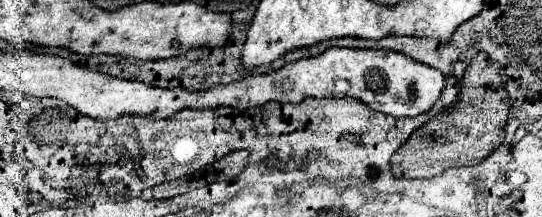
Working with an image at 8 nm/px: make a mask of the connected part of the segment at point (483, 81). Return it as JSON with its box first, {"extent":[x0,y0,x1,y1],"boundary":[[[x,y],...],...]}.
{"extent":[390,52,512,178],"boundary":[[[478,52],[472,58],[460,86],[458,104],[418,128],[410,140],[392,154],[390,166],[394,178],[434,178],[448,168],[474,166],[504,142],[504,128],[512,110],[512,100],[504,88],[500,66],[490,60],[486,52]]]}

